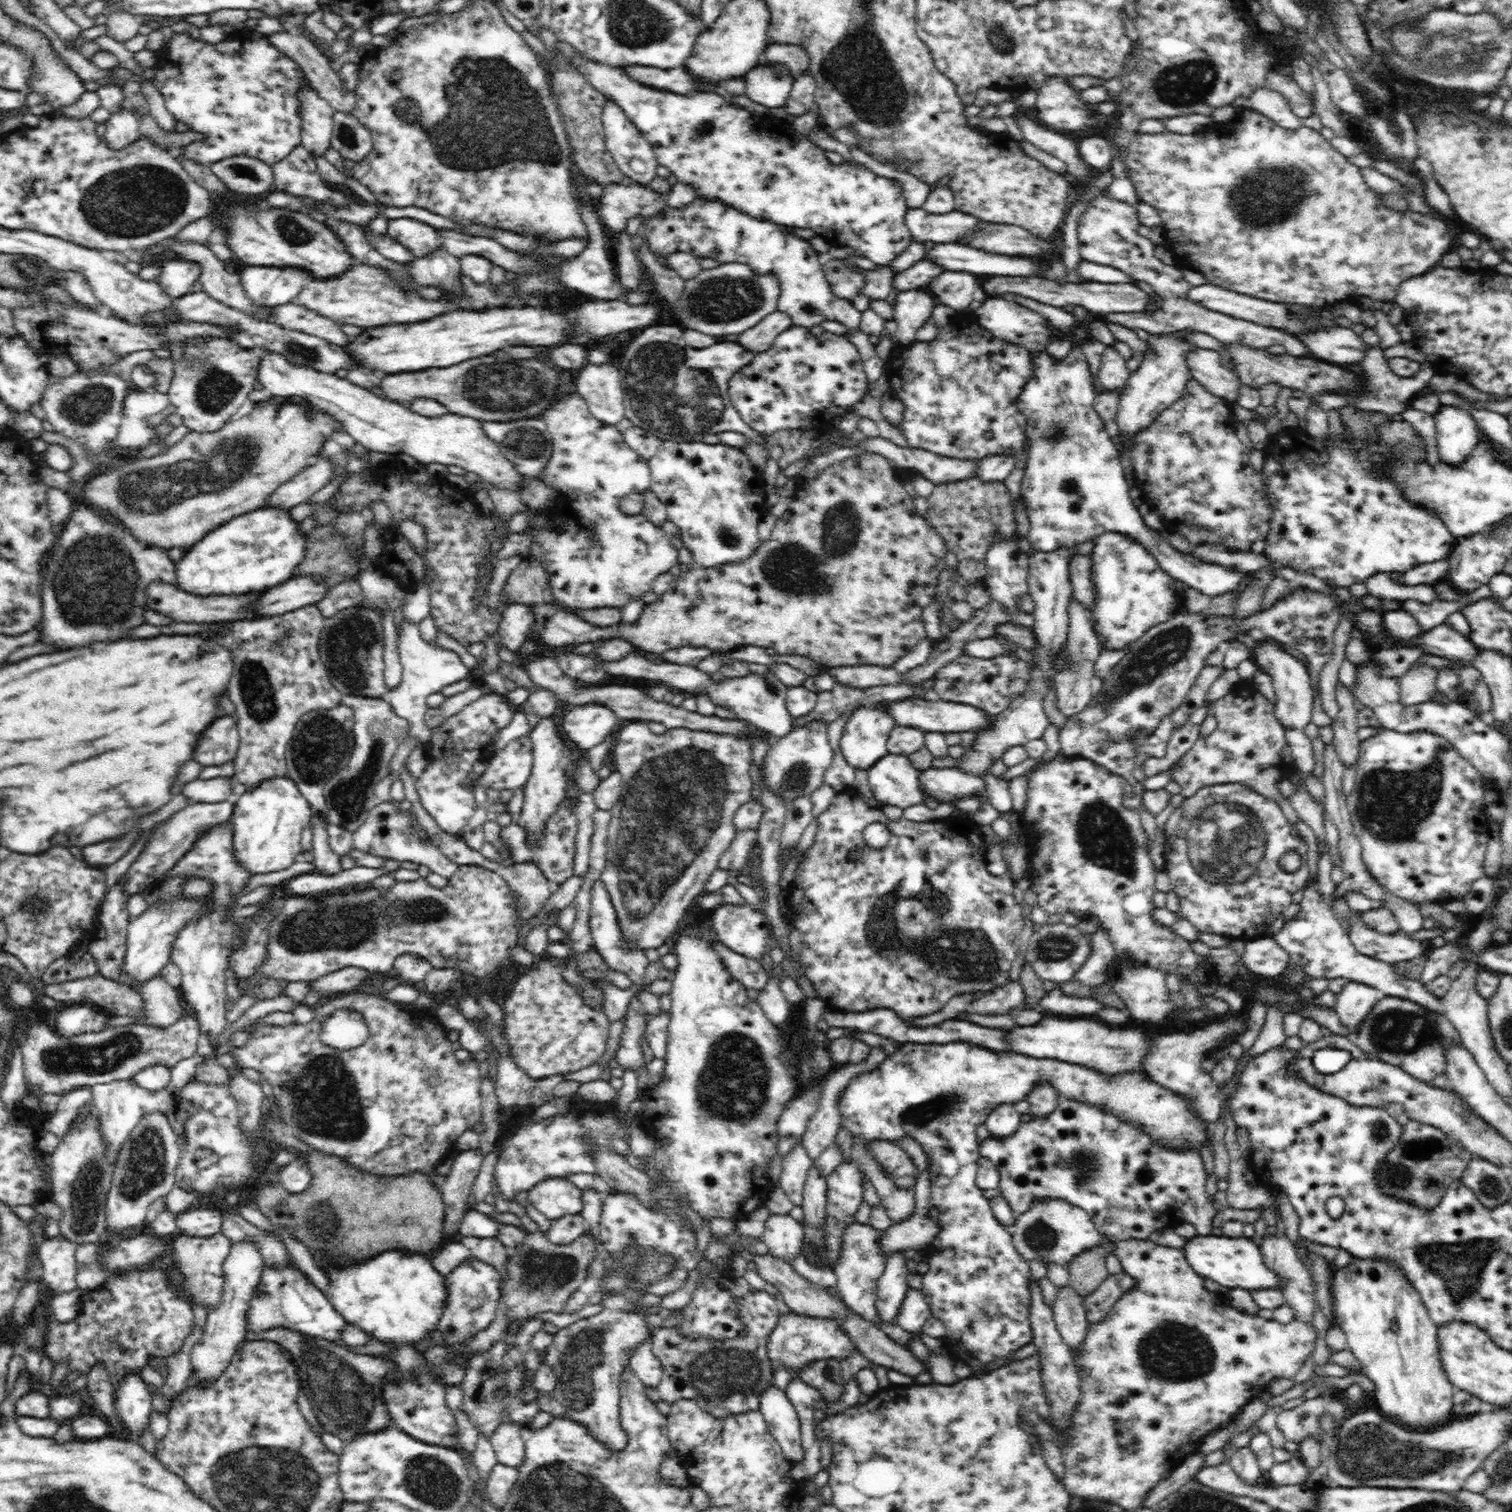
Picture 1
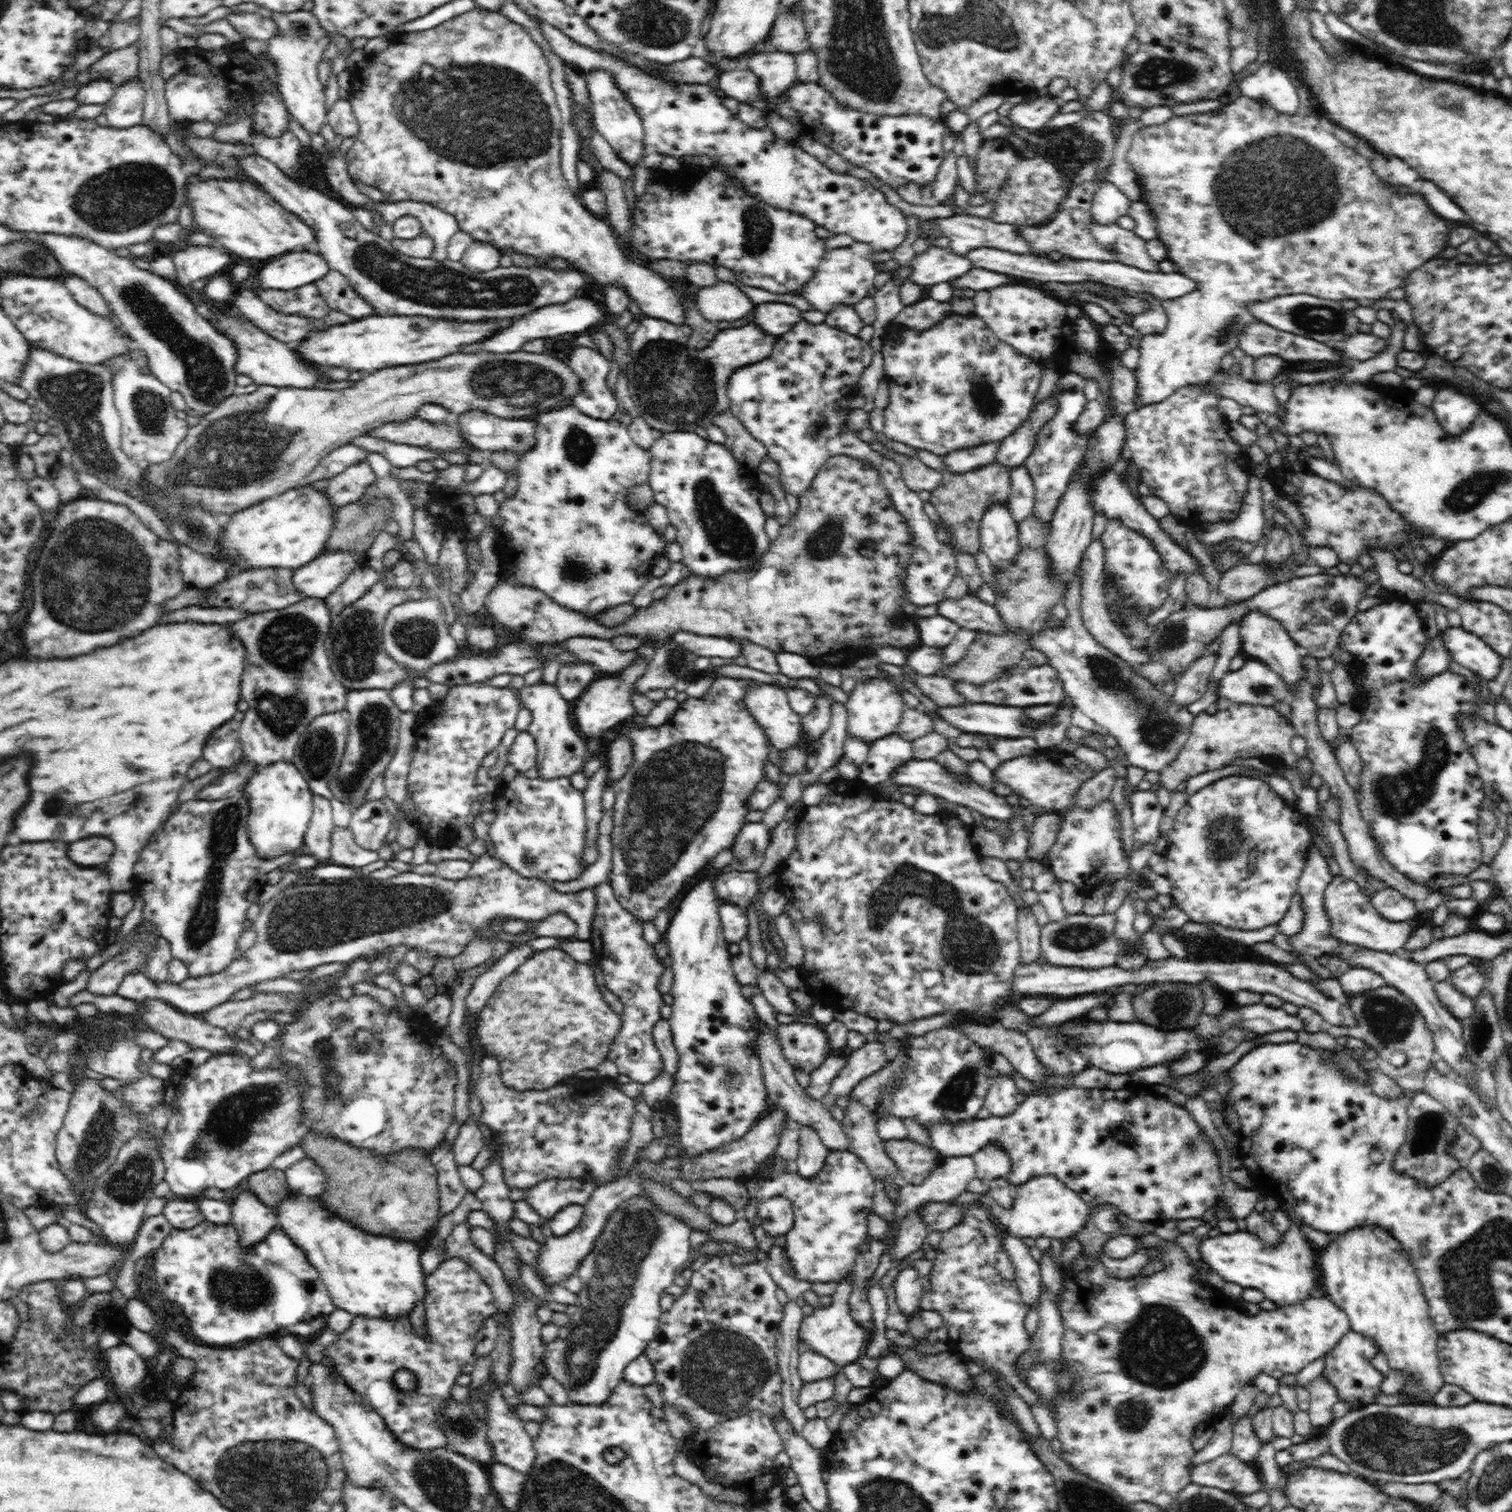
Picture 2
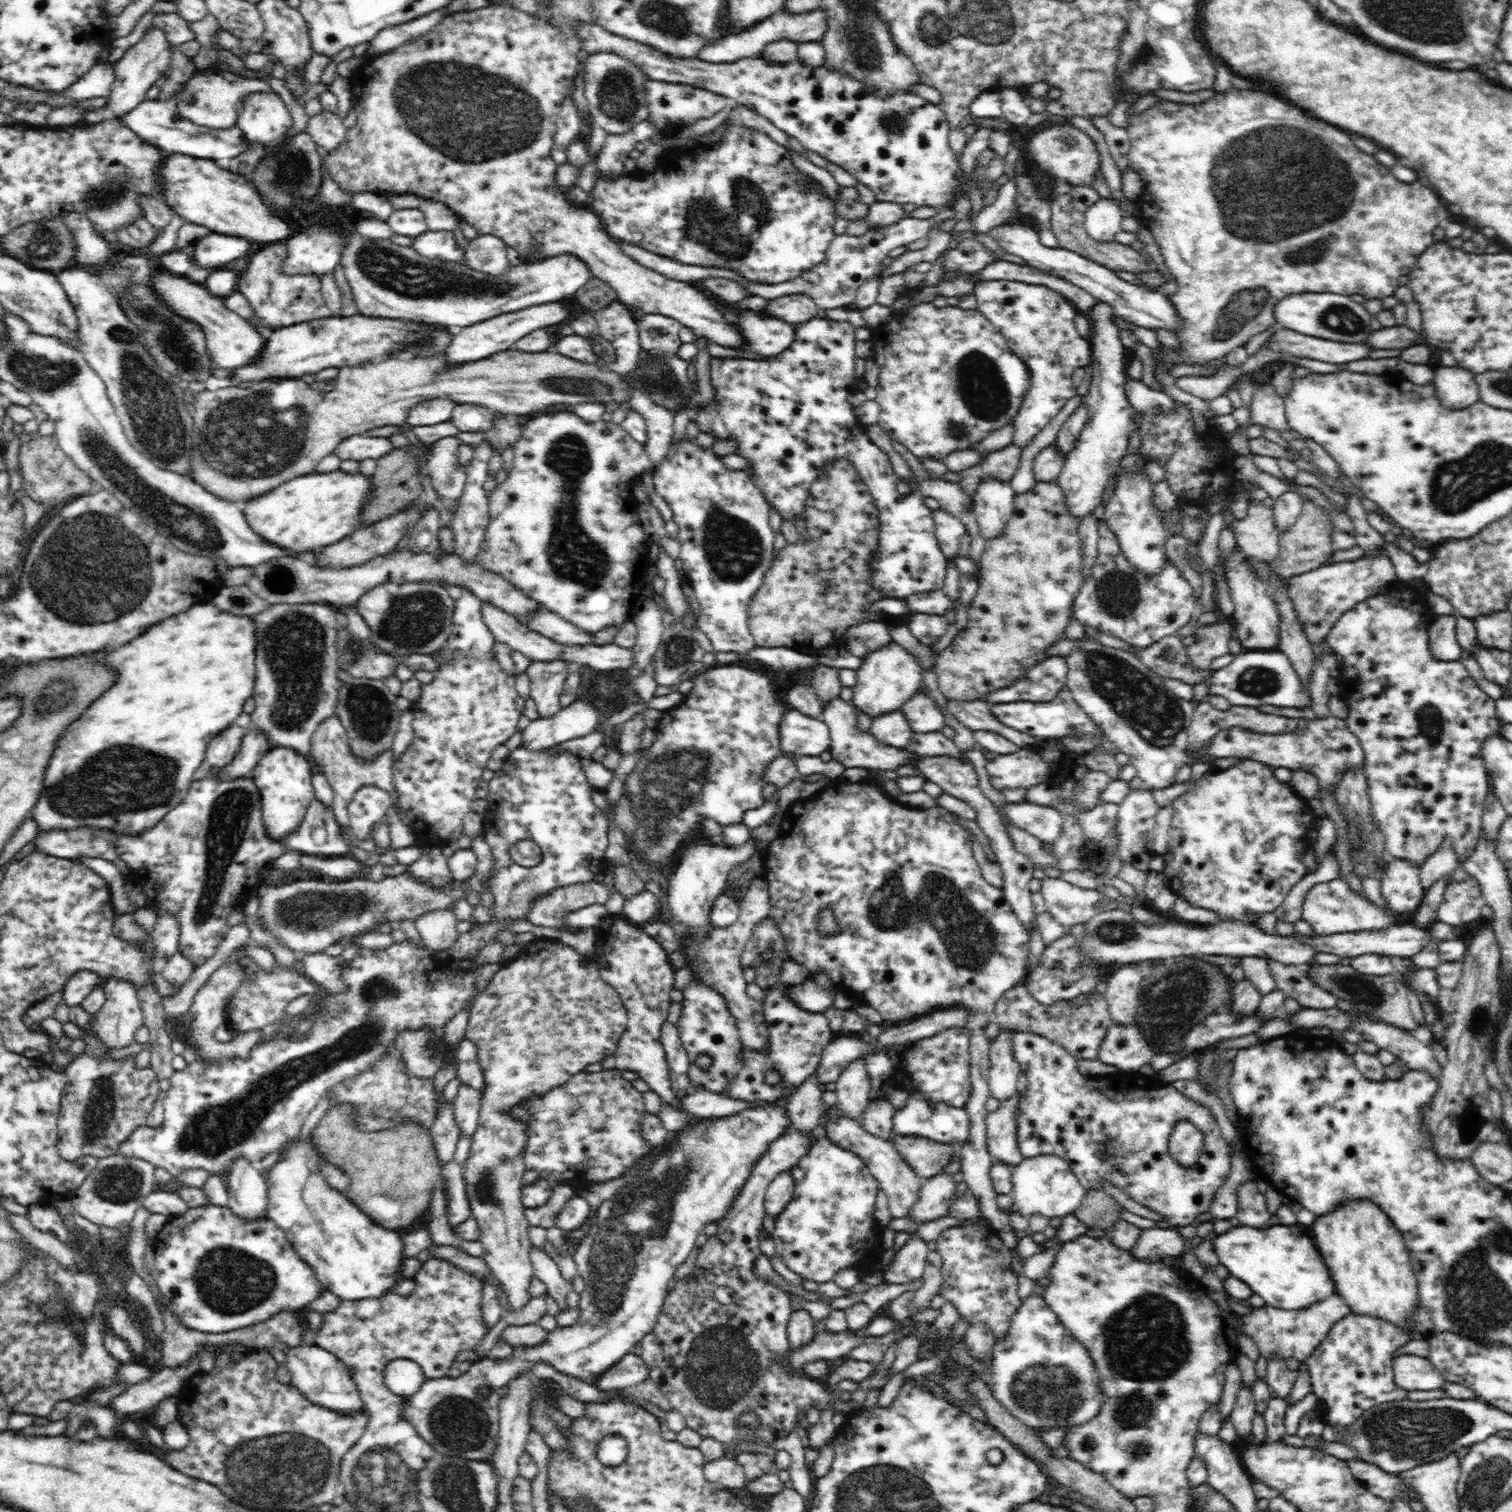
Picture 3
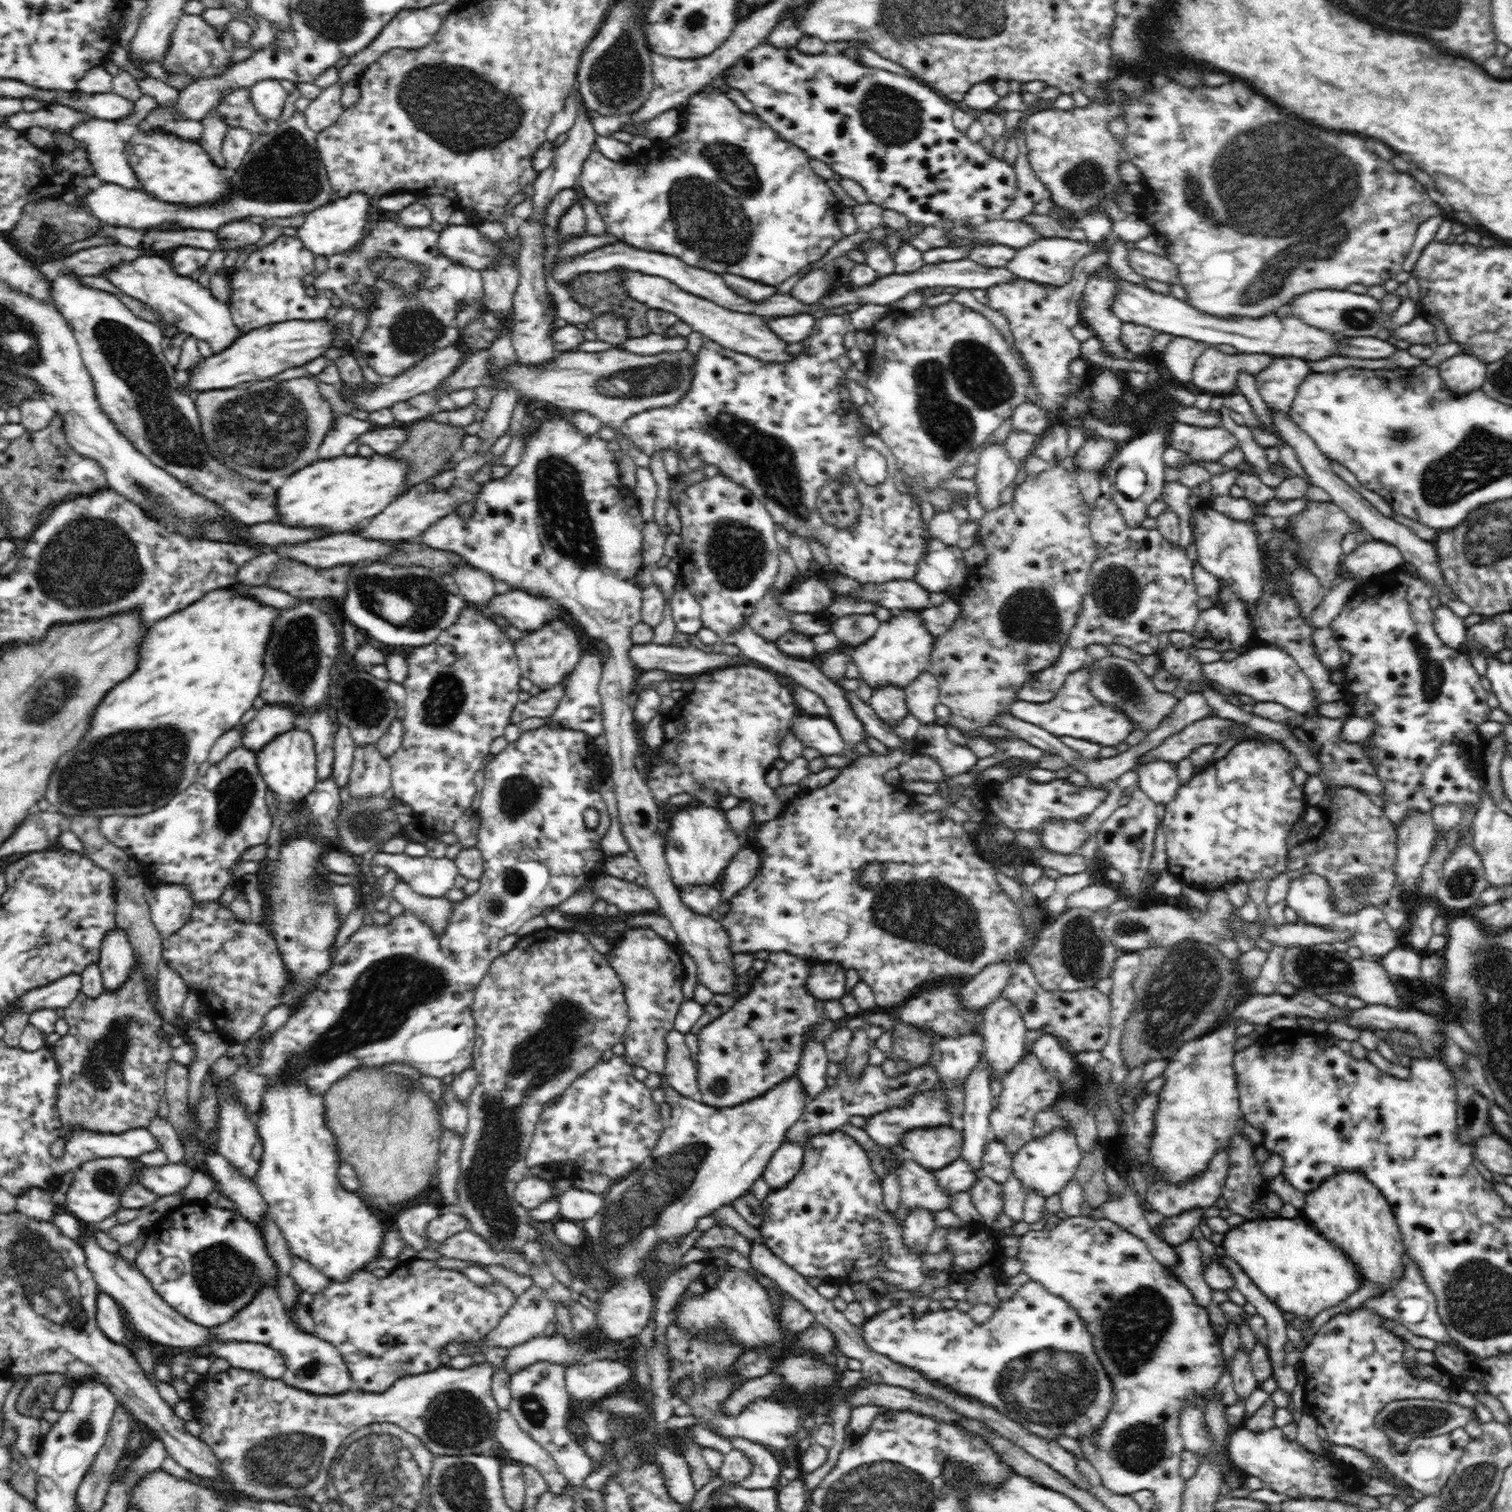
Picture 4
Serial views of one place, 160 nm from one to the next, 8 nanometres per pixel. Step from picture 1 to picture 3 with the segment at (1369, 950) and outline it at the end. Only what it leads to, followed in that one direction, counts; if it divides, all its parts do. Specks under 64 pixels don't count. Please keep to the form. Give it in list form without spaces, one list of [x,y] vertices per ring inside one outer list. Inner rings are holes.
[[[1344,878],[1330,879],[1312,886],[1302,904],[1302,919],[1308,922],[1316,935],[1329,936],[1359,930],[1384,930],[1397,924],[1396,915],[1370,902],[1364,895],[1352,890]]]

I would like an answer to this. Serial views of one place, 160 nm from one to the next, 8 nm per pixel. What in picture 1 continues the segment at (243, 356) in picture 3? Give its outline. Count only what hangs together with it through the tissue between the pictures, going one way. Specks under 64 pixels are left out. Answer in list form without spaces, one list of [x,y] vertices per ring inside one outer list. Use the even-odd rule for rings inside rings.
[[[262,350],[257,381],[277,399],[298,396],[317,410],[325,412],[343,424],[343,430],[371,452],[384,452],[392,456],[403,453],[424,465],[432,462],[446,466],[454,464],[474,472],[498,490],[520,490],[524,482],[524,475],[516,471],[498,445],[482,431],[481,420],[450,412],[437,417],[420,416],[404,405],[382,399],[346,378],[290,364],[281,354],[271,350]]]

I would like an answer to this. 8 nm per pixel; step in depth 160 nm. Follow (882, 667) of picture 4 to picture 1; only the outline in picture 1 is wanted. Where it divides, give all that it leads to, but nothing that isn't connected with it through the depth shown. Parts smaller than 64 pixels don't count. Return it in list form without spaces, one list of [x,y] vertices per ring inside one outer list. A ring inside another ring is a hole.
[[[882,703],[874,707],[858,707],[852,712],[844,728],[842,739],[839,742],[842,756],[844,756],[846,762],[848,762],[852,768],[862,768],[862,770],[868,771],[870,766],[874,766],[880,758],[886,756],[887,741],[896,723],[894,723],[894,719],[888,715],[885,707],[885,704]]]

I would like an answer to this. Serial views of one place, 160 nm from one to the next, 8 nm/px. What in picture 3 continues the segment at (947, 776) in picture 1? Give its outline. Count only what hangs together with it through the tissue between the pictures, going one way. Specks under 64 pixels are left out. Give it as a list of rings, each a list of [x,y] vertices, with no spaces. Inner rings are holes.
[[[838,696],[824,704],[822,721],[829,727],[831,737],[831,755],[836,762],[841,762],[844,768],[865,768],[873,770],[896,770],[902,764],[914,764],[916,762],[916,753],[914,751],[904,751],[903,748],[897,748],[884,744],[874,739],[870,730],[862,732],[858,728],[857,712],[851,702],[844,702]],[[1023,801],[1017,804],[1007,803],[1001,810],[1001,814],[1009,818],[1009,822],[1029,832],[1044,844],[1053,844],[1062,832],[1063,815],[1053,807]]]

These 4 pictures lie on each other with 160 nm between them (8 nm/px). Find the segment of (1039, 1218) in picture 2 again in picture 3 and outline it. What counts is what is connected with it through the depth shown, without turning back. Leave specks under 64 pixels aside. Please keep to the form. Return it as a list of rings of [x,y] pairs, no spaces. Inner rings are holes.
[[[1041,1155],[1037,1158],[1023,1159],[1011,1174],[1011,1198],[1014,1201],[1012,1212],[1026,1218],[1033,1215],[1042,1215],[1046,1219],[1060,1218],[1074,1215],[1087,1194],[1080,1181],[1070,1171],[1070,1165],[1060,1157],[1054,1155]]]

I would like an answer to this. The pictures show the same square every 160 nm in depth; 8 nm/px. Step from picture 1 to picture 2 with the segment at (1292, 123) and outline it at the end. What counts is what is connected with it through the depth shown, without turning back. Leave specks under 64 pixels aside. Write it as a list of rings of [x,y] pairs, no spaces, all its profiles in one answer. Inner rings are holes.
[[[1270,62],[1261,65],[1258,70],[1244,77],[1239,88],[1241,94],[1269,106],[1282,114],[1294,116],[1300,111],[1298,93],[1284,70],[1270,66]]]

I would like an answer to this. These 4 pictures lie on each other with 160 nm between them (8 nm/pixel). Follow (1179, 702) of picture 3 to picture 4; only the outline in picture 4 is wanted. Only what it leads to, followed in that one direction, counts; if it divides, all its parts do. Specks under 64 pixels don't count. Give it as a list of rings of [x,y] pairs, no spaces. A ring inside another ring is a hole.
[[[1111,655],[1099,660],[1089,658],[1086,666],[1090,671],[1090,682],[1088,682],[1090,694],[1102,705],[1108,705],[1124,713],[1126,719],[1134,723],[1135,730],[1142,730],[1147,734],[1156,731],[1178,705],[1179,700],[1174,696],[1156,690],[1151,678],[1146,676],[1132,660]],[[1151,760],[1138,768],[1139,779],[1136,786],[1154,803],[1168,805],[1177,796],[1181,788],[1177,767],[1165,760]]]

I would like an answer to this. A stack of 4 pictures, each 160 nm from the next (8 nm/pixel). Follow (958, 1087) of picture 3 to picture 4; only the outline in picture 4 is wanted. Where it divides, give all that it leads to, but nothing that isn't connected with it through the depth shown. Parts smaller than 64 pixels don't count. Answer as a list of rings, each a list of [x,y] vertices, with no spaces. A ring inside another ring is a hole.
[[[972,1033],[971,1035],[960,1035],[957,1037],[943,1037],[934,1041],[931,1048],[931,1055],[927,1064],[933,1066],[937,1075],[939,1076],[939,1082],[948,1088],[952,1084],[965,1084],[967,1076],[971,1073],[974,1065],[983,1057],[984,1043],[983,1035]]]

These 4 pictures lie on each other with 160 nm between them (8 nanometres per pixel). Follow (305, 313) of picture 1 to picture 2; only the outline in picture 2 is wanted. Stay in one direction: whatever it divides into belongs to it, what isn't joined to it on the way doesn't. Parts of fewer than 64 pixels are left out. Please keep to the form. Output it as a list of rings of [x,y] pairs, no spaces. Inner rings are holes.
[[[252,290],[237,293],[228,303],[243,315],[252,325],[256,325],[276,340],[293,345],[304,339],[312,330],[324,330],[331,324],[314,318],[305,318],[298,314],[283,314],[265,304]]]

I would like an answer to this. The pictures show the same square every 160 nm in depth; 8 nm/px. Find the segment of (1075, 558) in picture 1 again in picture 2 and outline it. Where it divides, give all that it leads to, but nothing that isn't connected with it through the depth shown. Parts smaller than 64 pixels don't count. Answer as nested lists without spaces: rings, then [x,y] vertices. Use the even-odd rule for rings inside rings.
[[[1096,538],[1084,551],[1079,570],[1081,573],[1080,586],[1082,600],[1080,601],[1080,610],[1084,626],[1090,631],[1090,634],[1102,645],[1104,648],[1110,650],[1114,655],[1122,658],[1125,662],[1128,662],[1132,667],[1137,667],[1140,664],[1146,664],[1150,662],[1150,655],[1146,648],[1136,649],[1130,643],[1129,636],[1123,632],[1122,628],[1113,623],[1110,614],[1108,614],[1108,601],[1106,601],[1106,595],[1104,595],[1104,580],[1103,564],[1105,561],[1103,544],[1101,539]]]

